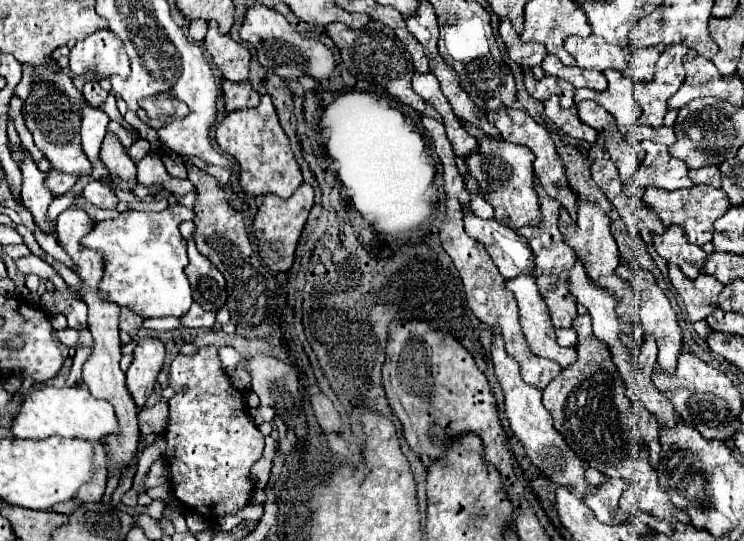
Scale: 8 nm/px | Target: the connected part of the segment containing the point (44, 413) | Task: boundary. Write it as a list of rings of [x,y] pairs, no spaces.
[[[40,386],[24,396],[20,410],[12,422],[12,434],[16,438],[32,438],[42,440],[52,434],[62,438],[82,438],[82,440],[100,440],[104,436],[114,434],[118,428],[114,408],[106,400],[98,400],[90,394],[90,390],[80,386]]]

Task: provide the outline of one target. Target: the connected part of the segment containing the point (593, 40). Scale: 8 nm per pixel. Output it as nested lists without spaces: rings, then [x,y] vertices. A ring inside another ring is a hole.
[[[570,36],[564,46],[576,58],[576,66],[580,68],[588,68],[588,70],[614,68],[620,72],[628,67],[627,57],[634,50],[632,46],[621,47],[608,44],[604,42],[604,38],[596,38],[596,36],[588,36],[588,38]]]

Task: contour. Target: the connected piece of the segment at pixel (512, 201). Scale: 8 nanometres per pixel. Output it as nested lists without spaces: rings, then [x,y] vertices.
[[[462,122],[462,124],[468,130],[468,134],[478,138],[480,150],[468,156],[466,166],[470,174],[476,178],[478,186],[488,194],[484,198],[486,202],[494,206],[494,212],[496,212],[494,218],[512,230],[518,230],[522,226],[540,226],[540,202],[536,196],[534,170],[532,170],[534,154],[524,146],[510,144],[506,140],[494,140],[486,136],[480,128],[468,122]]]

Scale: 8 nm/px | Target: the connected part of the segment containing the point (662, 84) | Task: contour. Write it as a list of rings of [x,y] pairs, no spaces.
[[[664,52],[662,60],[656,64],[654,80],[652,82],[640,82],[634,86],[636,102],[642,108],[642,114],[636,120],[636,124],[660,128],[662,118],[668,110],[666,100],[678,92],[682,82],[684,82],[684,72],[682,72],[682,66],[678,64],[676,54]]]

